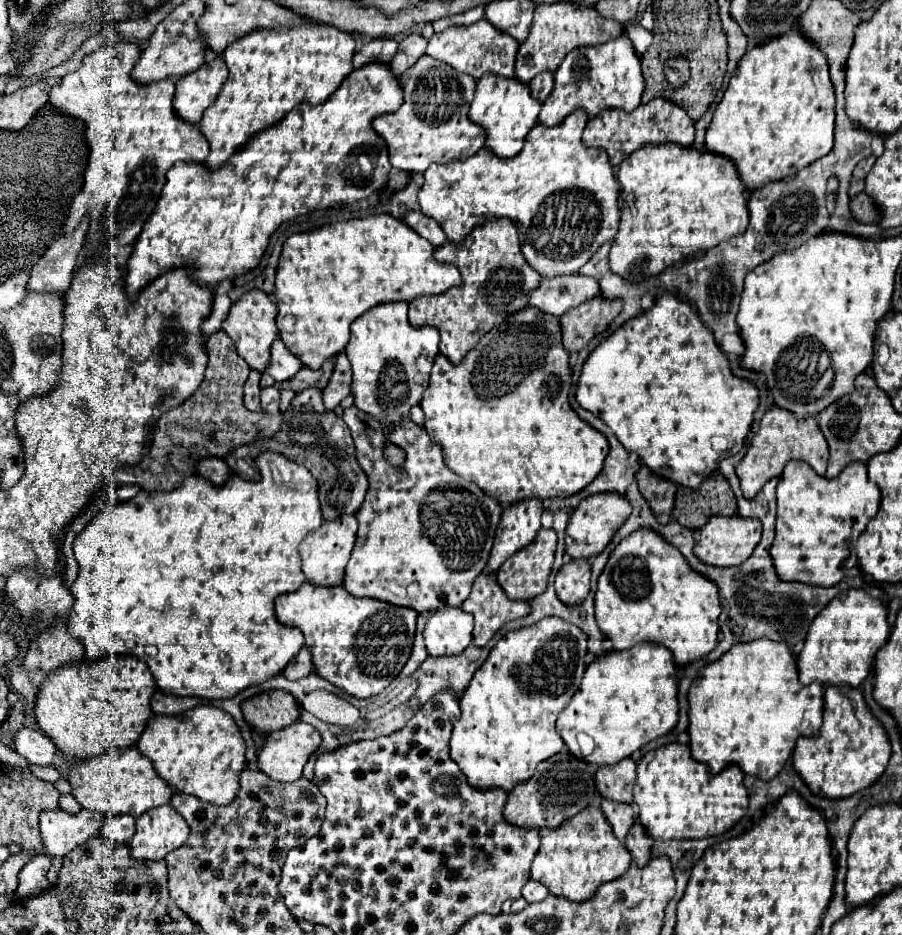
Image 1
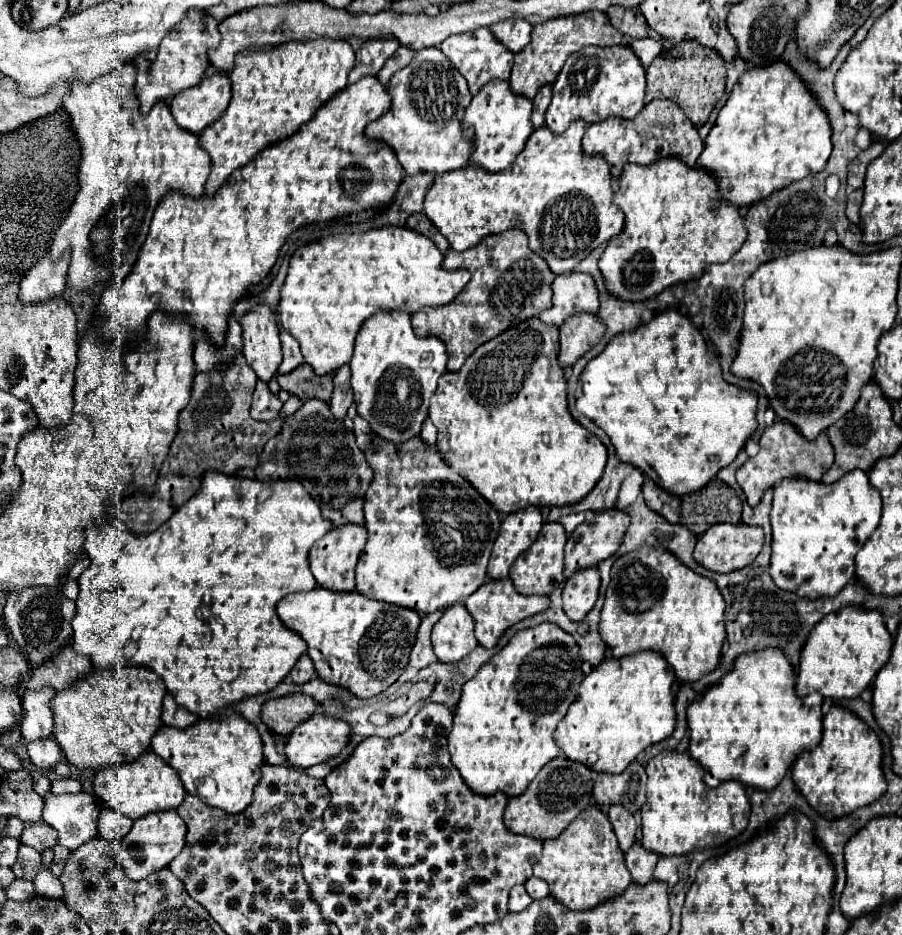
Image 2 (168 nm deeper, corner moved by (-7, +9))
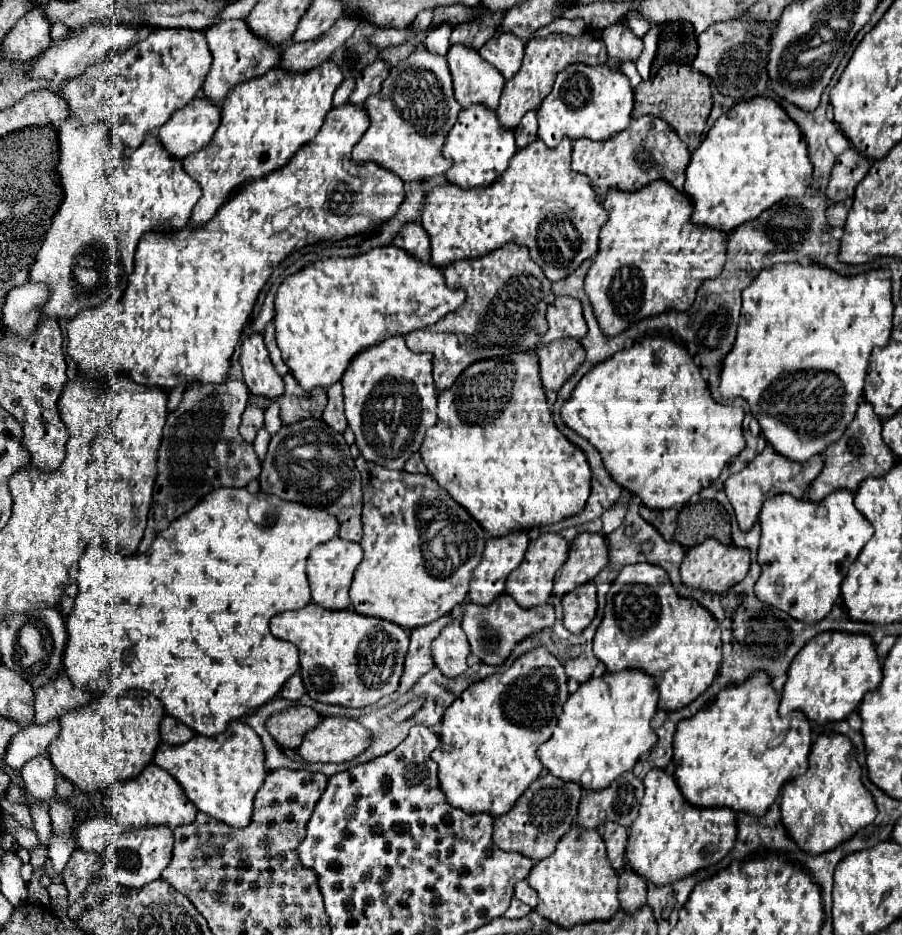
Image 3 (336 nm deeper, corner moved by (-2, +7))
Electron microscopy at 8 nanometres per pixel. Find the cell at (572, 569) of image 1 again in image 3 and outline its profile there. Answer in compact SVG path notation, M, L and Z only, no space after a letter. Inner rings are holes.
M586 582L562 598L564 616L562 622L572 634L580 634L596 614L596 586Z

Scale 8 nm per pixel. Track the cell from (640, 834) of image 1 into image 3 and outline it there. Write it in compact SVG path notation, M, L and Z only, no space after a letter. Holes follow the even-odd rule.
M626 868L620 874L618 900L626 912L634 912L646 904L646 878L636 874L632 868Z

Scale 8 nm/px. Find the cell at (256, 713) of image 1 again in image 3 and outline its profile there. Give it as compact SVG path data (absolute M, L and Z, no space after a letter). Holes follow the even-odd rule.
M290 706L268 718L266 730L282 746L296 750L306 734L320 722L320 714L310 706Z

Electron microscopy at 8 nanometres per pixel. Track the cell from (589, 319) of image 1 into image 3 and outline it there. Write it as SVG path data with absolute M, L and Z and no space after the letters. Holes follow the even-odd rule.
M560 338L546 348L538 348L540 376L546 390L560 390L560 386L584 362L586 348L574 338Z

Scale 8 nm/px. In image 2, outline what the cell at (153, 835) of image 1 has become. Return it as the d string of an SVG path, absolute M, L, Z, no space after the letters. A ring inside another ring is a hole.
M155 812L151 816L143 816L143 820L135 820L131 832L123 840L115 840L113 848L121 848L123 852L115 854L117 866L125 870L131 880L143 880L149 874L163 870L171 864L171 860L185 846L185 824L177 812Z

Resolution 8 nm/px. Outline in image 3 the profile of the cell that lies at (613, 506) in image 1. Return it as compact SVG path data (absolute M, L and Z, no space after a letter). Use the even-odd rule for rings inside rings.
M582 532L570 542L568 560L556 574L554 594L564 596L568 590L590 582L608 564L608 538L598 532Z

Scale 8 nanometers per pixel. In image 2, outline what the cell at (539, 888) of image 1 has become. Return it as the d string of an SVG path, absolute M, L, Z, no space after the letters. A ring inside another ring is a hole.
M531 876L525 882L525 890L527 890L527 894L531 894L533 900L541 900L541 898L549 896L549 886L541 878L535 878L535 876Z

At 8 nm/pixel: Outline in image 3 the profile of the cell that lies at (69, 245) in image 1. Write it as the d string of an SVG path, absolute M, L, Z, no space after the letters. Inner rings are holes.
M26 282L8 292L2 306L2 320L22 336L30 336L40 320L40 310L50 298L50 288L42 282Z

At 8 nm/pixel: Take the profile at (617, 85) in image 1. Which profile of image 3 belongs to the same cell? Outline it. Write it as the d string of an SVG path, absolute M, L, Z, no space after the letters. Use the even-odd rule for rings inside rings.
M570 64L558 72L552 92L544 98L538 108L538 138L546 146L554 148L564 136L606 140L618 130L624 130L632 120L634 108L634 90L630 80L608 64L588 66L588 64Z

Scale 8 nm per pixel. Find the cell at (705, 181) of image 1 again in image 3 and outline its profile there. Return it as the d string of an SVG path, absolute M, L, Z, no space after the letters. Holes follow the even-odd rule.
M656 180L632 192L612 188L604 198L604 208L608 210L608 222L600 230L600 248L586 274L584 286L594 306L594 314L606 334L620 334L626 326L666 312L666 308L688 310L696 298L700 282L720 274L726 262L726 234L718 228L694 224L690 220L694 210L690 196L676 190L670 182Z

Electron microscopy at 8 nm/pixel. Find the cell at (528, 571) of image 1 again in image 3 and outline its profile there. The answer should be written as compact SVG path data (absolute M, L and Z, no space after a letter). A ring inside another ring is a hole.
M552 532L540 534L536 540L530 542L522 564L510 572L506 580L506 594L510 594L522 608L546 604L548 596L552 594L554 574L564 564L566 558L568 558L568 542L560 534L552 534Z

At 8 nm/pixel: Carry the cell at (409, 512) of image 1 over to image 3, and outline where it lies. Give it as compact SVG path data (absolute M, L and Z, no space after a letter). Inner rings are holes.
M364 456L356 458L356 468L362 474L364 492L364 536L360 542L364 548L364 558L358 564L350 586L352 608L366 616L378 616L396 622L406 630L430 624L466 600L472 574L484 554L486 530L482 530L470 512L450 494L446 494L446 488L438 486L430 474L410 474L406 470L394 472L368 462Z

